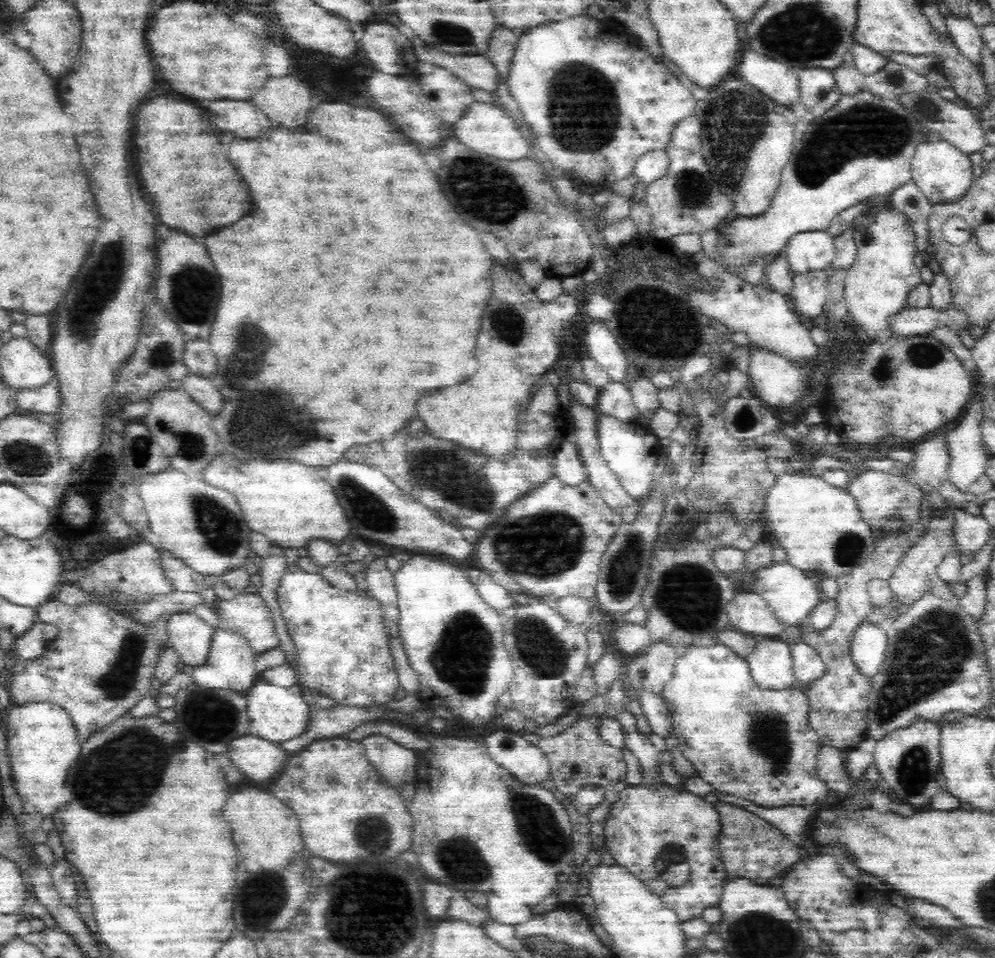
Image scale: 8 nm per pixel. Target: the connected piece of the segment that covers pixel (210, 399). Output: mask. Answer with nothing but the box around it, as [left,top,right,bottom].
[180,373,220,413]

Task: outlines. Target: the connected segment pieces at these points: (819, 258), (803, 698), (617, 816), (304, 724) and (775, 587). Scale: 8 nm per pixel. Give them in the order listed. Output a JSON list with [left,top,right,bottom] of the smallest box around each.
[[786,231,835,270],[661,642,831,808],[604,786,725,922],[248,679,312,743],[752,561,826,626]]

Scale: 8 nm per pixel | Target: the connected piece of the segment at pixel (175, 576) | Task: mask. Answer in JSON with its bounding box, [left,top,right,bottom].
[157,546,205,593]

